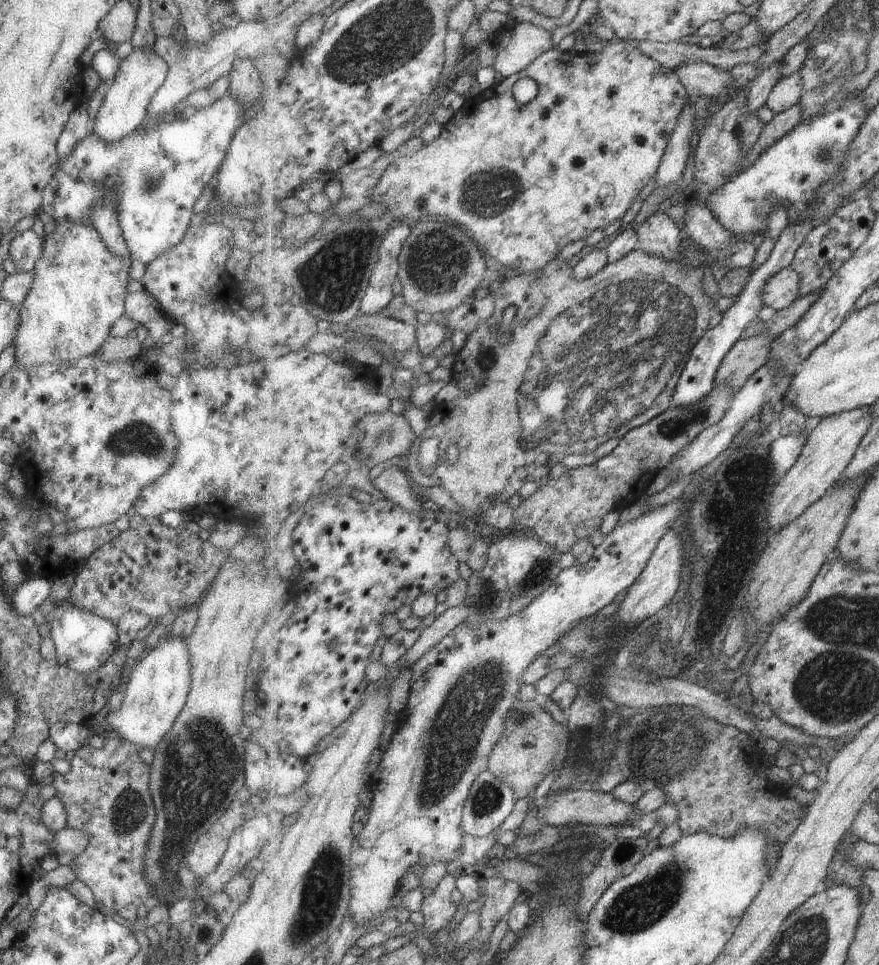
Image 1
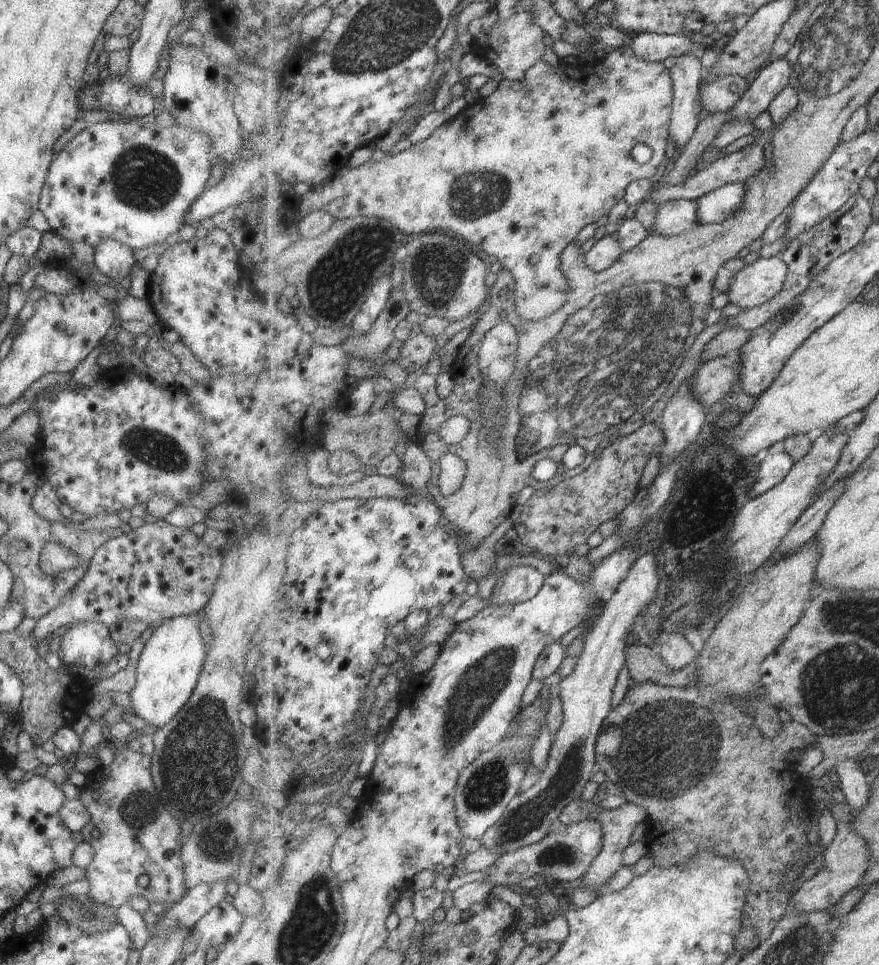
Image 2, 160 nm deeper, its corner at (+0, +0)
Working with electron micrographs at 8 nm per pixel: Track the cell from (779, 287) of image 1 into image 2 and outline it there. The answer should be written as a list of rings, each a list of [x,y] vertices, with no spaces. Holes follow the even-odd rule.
[[[779,255],[762,257],[731,279],[728,300],[741,309],[761,306],[782,291],[787,275],[788,264]]]

